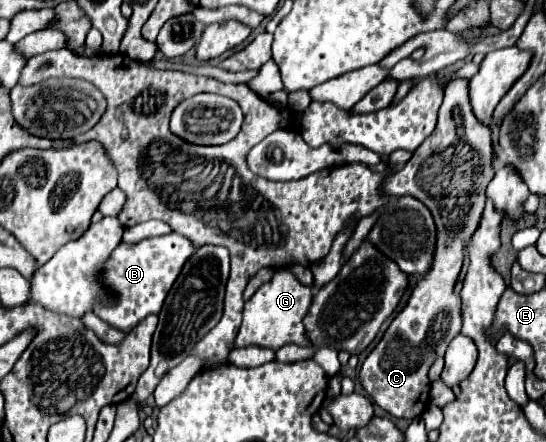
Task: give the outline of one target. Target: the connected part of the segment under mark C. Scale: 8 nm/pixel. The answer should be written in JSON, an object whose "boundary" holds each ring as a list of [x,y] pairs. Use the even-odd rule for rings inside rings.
{"boundary":[[[452,79],[444,89],[444,101],[438,113],[434,133],[414,151],[412,159],[382,183],[386,195],[412,195],[420,199],[434,215],[438,227],[436,253],[430,273],[414,287],[408,305],[396,315],[380,343],[370,351],[360,369],[360,383],[368,397],[394,417],[414,419],[432,401],[438,407],[452,403],[456,397],[442,381],[428,381],[430,365],[446,353],[450,341],[460,333],[460,297],[454,295],[454,283],[462,267],[464,245],[478,227],[486,185],[492,179],[492,139],[490,129],[480,123],[468,101],[468,81]]]}

